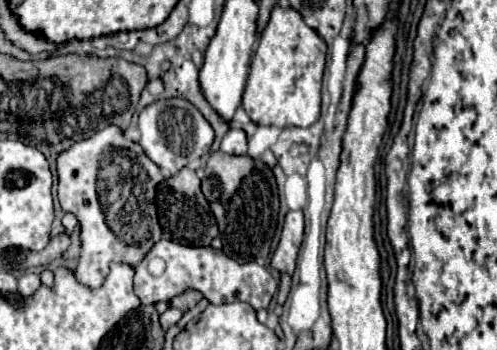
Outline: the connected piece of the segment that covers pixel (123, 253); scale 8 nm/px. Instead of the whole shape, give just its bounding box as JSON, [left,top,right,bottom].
[57,127,167,289]

